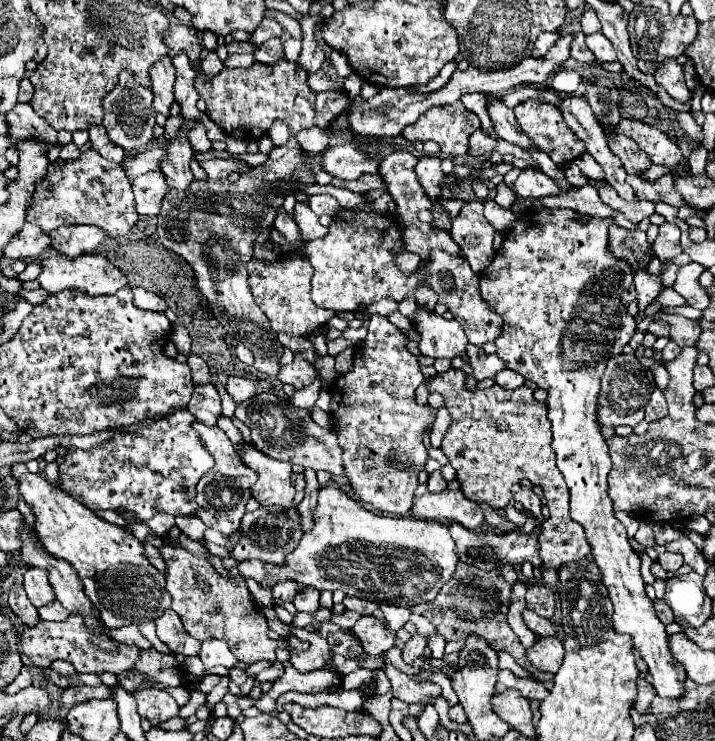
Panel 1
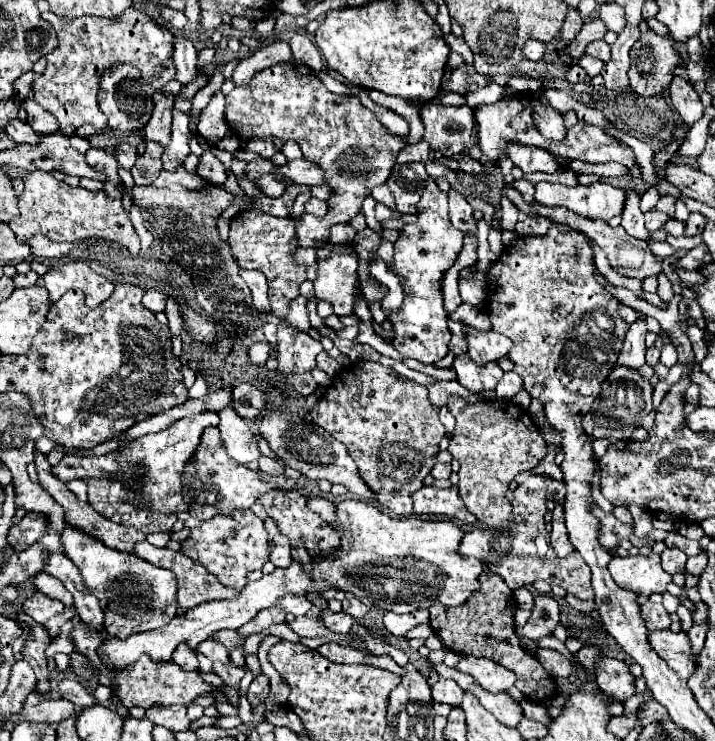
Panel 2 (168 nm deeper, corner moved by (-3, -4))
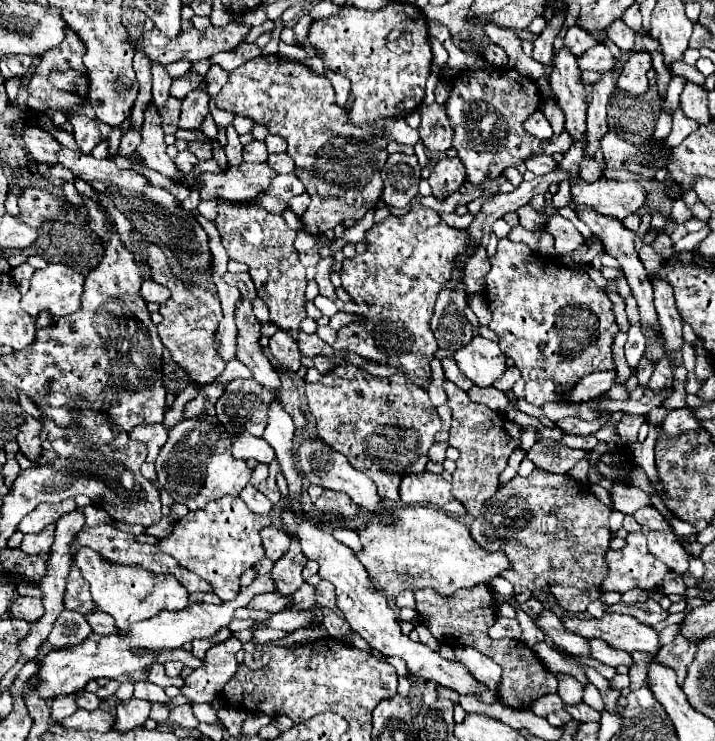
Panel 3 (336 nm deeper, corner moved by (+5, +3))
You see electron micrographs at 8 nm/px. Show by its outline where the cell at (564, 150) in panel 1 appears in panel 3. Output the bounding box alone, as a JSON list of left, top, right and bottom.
[523,110,553,140]

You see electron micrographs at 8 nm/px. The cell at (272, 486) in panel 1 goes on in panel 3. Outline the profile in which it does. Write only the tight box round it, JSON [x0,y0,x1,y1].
[281,510,485,694]

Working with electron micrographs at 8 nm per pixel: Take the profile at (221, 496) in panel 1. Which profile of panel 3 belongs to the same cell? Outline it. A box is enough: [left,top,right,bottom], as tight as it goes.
[155,416,251,510]

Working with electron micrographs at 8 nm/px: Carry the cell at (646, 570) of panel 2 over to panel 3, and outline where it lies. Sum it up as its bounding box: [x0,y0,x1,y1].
[601,530,669,594]

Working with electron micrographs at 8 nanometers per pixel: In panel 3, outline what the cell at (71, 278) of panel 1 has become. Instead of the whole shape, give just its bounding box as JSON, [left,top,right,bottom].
[21,264,85,318]

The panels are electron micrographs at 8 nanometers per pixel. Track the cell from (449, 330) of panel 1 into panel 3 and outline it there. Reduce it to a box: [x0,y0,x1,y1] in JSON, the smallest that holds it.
[333,204,478,380]

